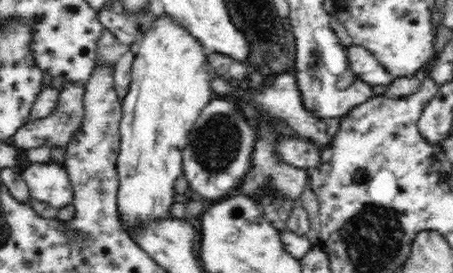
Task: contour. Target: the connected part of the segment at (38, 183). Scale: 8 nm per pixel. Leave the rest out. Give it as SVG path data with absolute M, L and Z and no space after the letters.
M29 163L20 173L29 187L31 198L48 203L55 209L74 206L75 192L65 167L49 163Z

